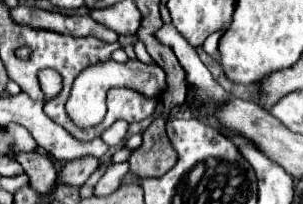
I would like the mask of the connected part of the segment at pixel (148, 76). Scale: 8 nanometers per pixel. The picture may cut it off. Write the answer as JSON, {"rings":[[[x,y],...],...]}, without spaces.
{"rings":[[[129,59],[125,63],[115,63],[115,61],[107,61],[101,65],[93,65],[87,67],[73,83],[71,95],[67,99],[65,111],[69,115],[69,119],[79,127],[79,129],[89,129],[99,125],[107,112],[107,91],[111,87],[133,87],[135,91],[139,91],[145,97],[161,97],[163,91],[167,91],[167,73],[163,71],[161,65],[153,63],[153,65],[145,65],[139,59]]]}

